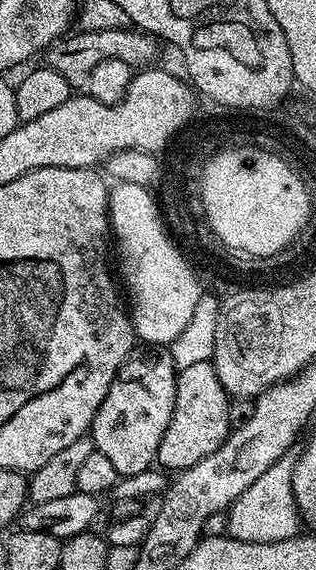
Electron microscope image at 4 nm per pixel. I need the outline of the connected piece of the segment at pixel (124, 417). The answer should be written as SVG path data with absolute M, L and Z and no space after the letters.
M155 344L134 348L129 360L117 372L116 379L111 383L95 415L91 426L91 436L94 450L107 455L107 459L115 467L118 478L138 475L139 472L150 469L156 462L159 439L163 439L163 431L167 431L167 423L171 423L178 372L179 369L173 363L170 350Z

